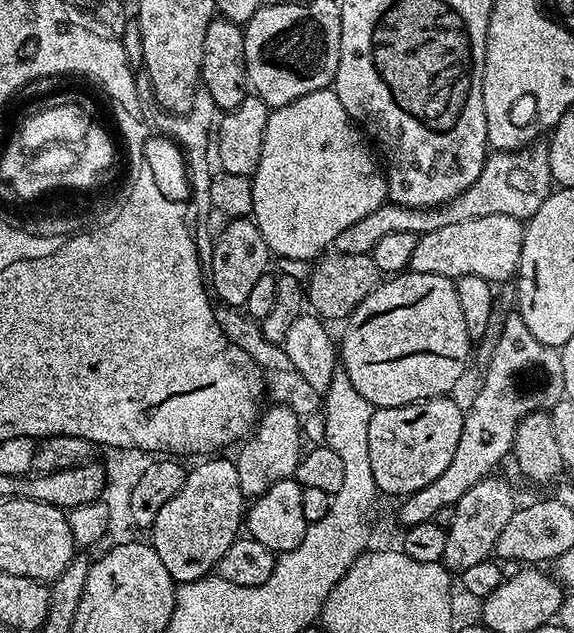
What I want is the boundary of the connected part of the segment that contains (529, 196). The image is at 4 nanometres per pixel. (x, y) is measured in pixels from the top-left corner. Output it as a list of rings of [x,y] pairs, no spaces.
[[[532,143],[515,151],[492,151],[485,157],[484,166],[476,182],[465,193],[458,194],[453,201],[446,205],[438,205],[434,209],[411,209],[395,203],[380,205],[378,211],[370,211],[366,219],[350,223],[350,227],[346,227],[346,231],[336,237],[334,249],[337,253],[371,254],[374,243],[394,231],[410,231],[419,235],[438,231],[438,227],[450,227],[450,223],[478,219],[482,215],[510,215],[527,219],[538,211],[538,207],[542,207],[542,203],[553,189],[547,144]]]

